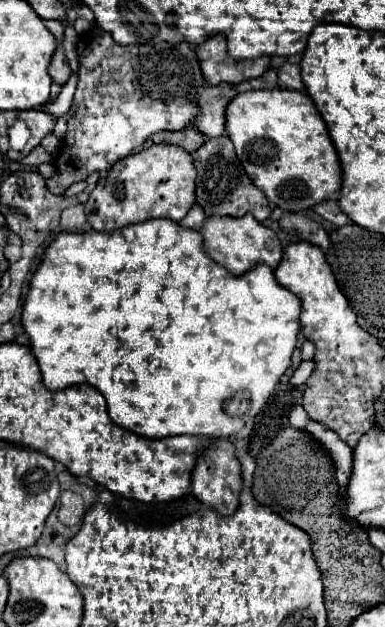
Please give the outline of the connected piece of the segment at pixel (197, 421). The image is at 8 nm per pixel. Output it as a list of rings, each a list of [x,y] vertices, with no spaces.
[[[144,220],[138,224],[124,226],[114,232],[62,232],[48,246],[44,260],[36,274],[32,276],[30,290],[22,310],[22,324],[30,336],[30,346],[38,360],[44,384],[48,390],[64,390],[66,386],[74,386],[78,382],[86,382],[100,390],[108,402],[108,414],[116,420],[118,426],[132,430],[134,434],[146,438],[168,438],[168,436],[206,436],[206,438],[230,438],[242,430],[246,420],[254,418],[264,402],[270,398],[274,388],[280,382],[280,376],[292,364],[292,352],[298,346],[300,334],[300,298],[280,286],[274,278],[270,266],[256,264],[242,276],[232,276],[224,266],[210,262],[210,258],[202,250],[202,238],[196,230],[184,228],[172,220]]]

